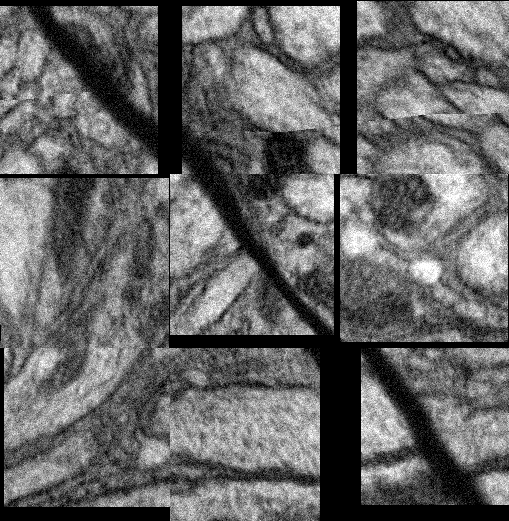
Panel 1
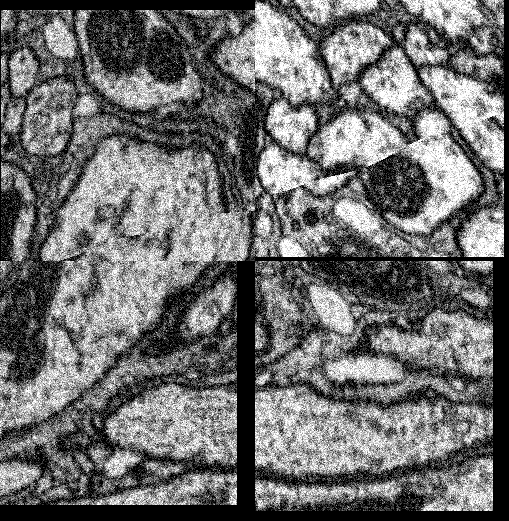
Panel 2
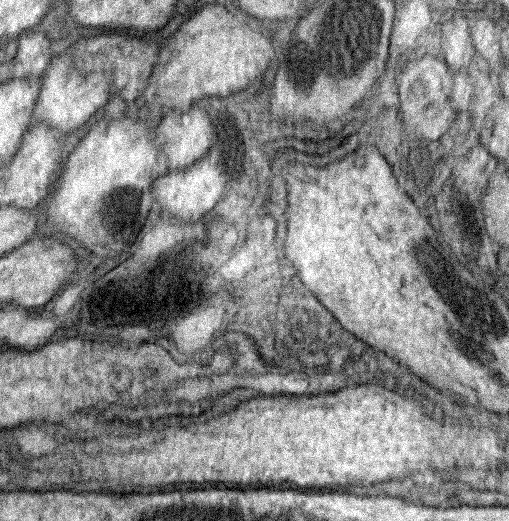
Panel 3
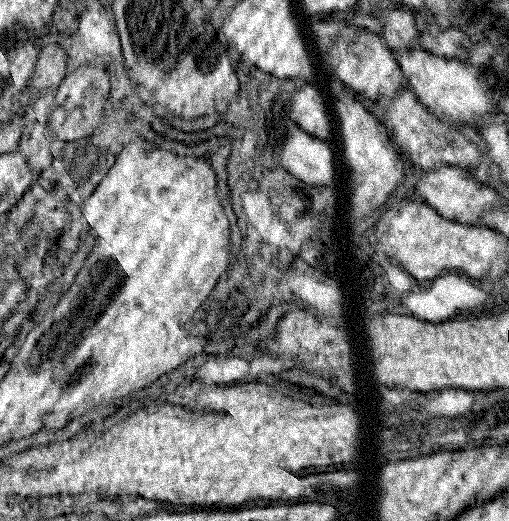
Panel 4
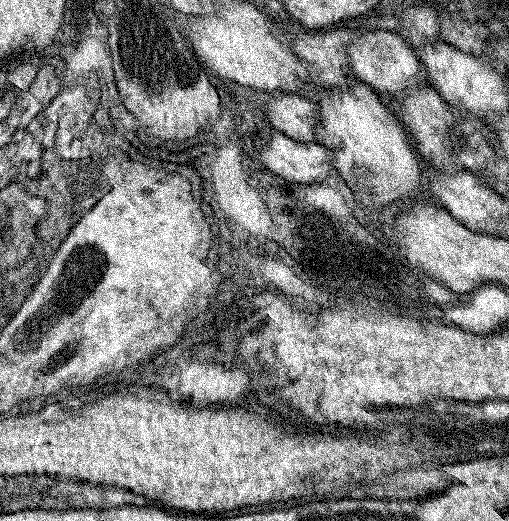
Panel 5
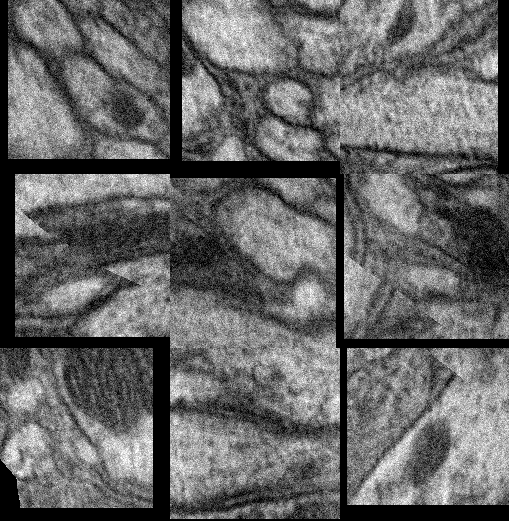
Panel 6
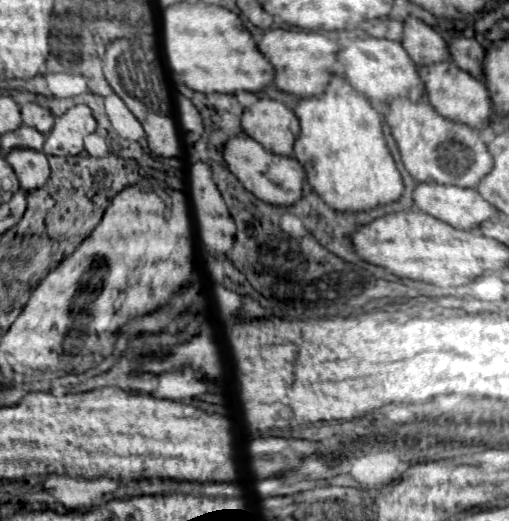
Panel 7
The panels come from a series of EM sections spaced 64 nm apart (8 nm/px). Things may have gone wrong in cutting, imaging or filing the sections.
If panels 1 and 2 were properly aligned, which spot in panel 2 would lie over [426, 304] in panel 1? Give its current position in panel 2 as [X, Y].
[436, 288]

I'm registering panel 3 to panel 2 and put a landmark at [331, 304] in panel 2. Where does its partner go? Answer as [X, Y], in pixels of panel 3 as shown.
[191, 334]

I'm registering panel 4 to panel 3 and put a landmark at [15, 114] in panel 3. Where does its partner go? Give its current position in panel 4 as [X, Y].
[429, 83]

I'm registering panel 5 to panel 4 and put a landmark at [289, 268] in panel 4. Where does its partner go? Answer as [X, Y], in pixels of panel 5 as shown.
[273, 259]

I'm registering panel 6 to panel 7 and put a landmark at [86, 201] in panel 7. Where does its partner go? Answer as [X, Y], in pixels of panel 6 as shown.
[423, 381]

